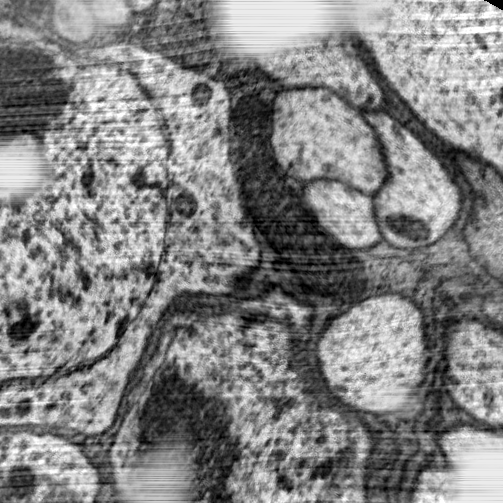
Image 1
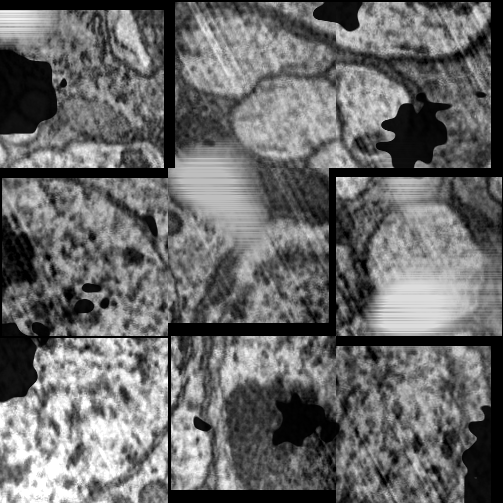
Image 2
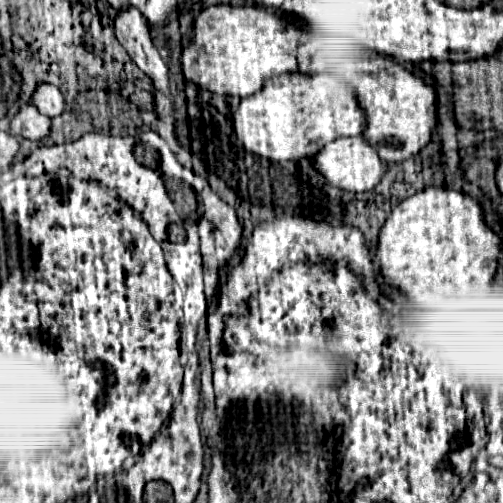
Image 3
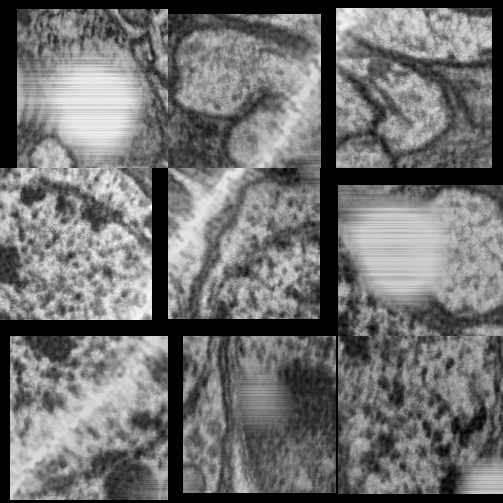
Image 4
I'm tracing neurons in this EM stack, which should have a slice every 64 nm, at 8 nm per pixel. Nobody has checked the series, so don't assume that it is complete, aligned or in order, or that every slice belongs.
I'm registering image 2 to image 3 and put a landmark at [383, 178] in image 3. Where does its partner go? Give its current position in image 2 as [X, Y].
[381, 186]

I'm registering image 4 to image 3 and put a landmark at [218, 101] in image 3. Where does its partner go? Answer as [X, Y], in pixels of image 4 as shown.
[196, 125]

